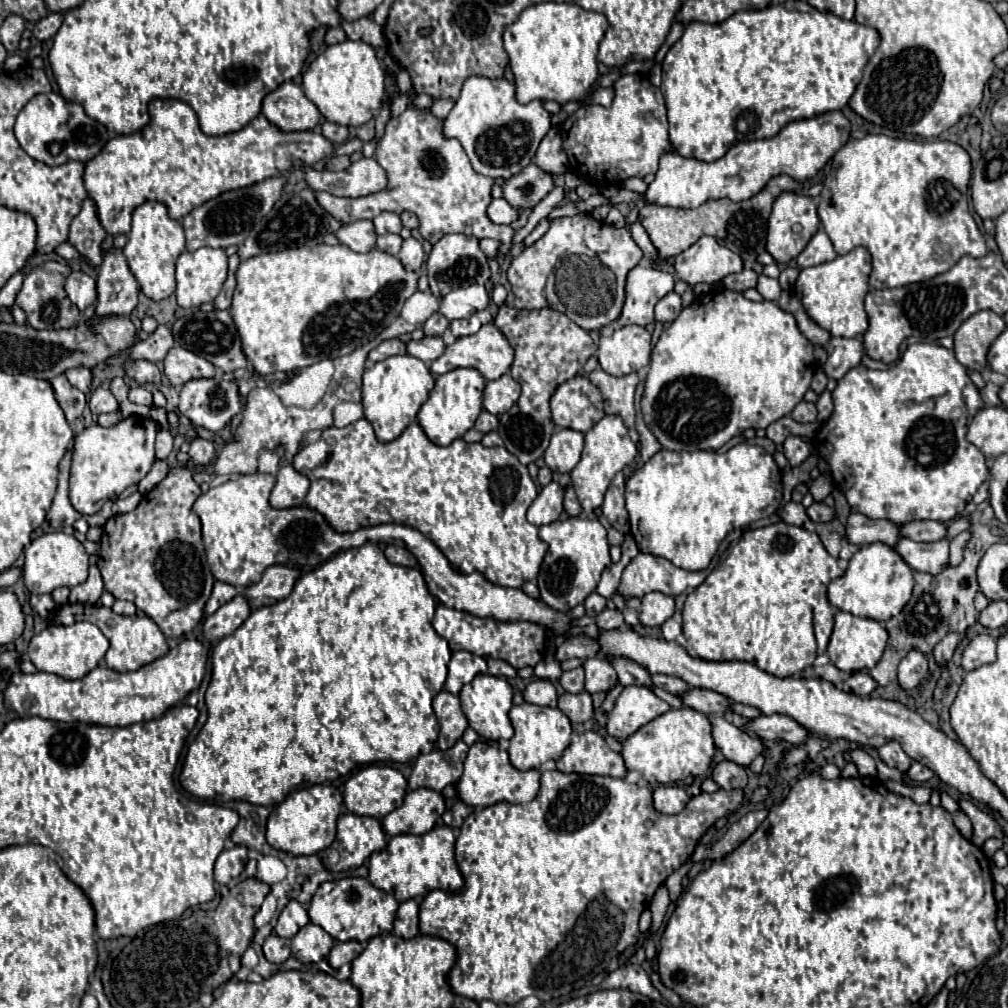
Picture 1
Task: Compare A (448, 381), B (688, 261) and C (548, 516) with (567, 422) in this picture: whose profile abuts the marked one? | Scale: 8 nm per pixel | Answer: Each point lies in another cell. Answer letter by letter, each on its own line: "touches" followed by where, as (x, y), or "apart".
A: apart
B: apart
C: apart

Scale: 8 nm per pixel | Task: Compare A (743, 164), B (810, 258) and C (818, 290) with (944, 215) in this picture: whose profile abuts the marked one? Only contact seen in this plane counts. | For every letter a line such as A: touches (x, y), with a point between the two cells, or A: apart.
A: touches (840, 148)
B: touches (830, 240)
C: touches (869, 254)

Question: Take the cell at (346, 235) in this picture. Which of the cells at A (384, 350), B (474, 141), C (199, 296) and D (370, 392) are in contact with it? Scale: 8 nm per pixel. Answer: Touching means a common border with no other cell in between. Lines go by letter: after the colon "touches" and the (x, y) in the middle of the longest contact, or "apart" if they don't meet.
A: apart
B: apart
C: apart
D: apart

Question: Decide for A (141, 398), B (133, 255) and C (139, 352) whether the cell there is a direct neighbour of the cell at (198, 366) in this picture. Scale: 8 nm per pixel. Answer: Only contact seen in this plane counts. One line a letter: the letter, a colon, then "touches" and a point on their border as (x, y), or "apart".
A: apart
B: apart
C: touches (167, 352)

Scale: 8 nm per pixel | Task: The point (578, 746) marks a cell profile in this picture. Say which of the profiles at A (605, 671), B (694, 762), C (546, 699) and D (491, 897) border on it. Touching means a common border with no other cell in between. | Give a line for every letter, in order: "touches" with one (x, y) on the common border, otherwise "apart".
A: apart
B: touches (624, 761)
C: apart
D: touches (589, 774)

